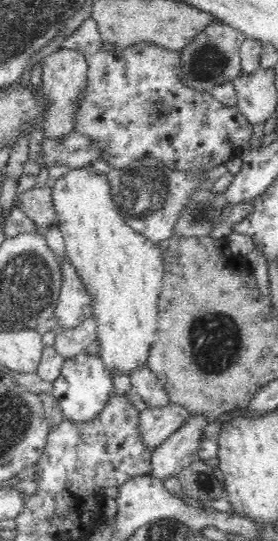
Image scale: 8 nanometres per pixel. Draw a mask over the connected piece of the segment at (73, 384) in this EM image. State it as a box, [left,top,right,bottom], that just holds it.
[52,352,115,423]

